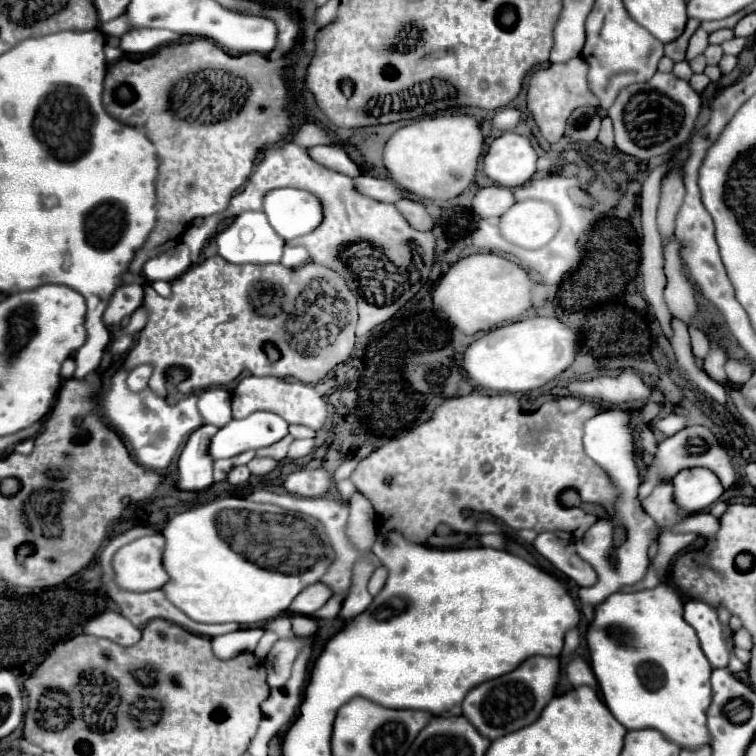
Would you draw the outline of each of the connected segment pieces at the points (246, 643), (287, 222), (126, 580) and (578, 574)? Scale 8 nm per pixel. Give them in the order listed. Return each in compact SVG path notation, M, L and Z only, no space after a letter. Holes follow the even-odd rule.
M250 628L250 630L236 630L232 634L224 634L224 636L218 636L218 638L212 638L212 648L214 648L214 654L222 660L228 660L228 658L234 658L238 656L240 652L254 652L258 640L262 638L264 630L262 628ZM232 636L238 636L238 640L230 642L228 646L218 646L216 642L222 640L222 638L232 638Z
M276 188L268 192L264 198L264 212L272 228L284 240L310 234L324 220L318 196L298 188Z
M144 536L130 544L126 544L122 550L114 556L114 572L116 572L116 584L124 586L124 590L134 592L146 592L156 590L148 586L164 586L170 576L164 570L162 564L162 552L164 552L164 536Z
M542 532L534 540L534 548L578 586L592 586L596 582L594 568L574 552L576 548L572 542L566 542L552 532Z

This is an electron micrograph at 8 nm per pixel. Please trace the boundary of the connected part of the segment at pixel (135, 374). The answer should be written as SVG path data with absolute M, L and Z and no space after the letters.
M142 364L142 366L136 366L130 376L128 376L128 386L130 390L142 390L148 386L148 380L152 376L152 366L150 364Z

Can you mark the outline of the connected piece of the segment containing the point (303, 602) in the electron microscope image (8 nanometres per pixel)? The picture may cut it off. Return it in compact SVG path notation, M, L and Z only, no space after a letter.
M322 582L308 586L306 590L302 590L302 594L298 594L298 598L294 598L290 612L312 616L316 610L320 610L332 598L332 594L334 592L330 590L330 586L326 586Z

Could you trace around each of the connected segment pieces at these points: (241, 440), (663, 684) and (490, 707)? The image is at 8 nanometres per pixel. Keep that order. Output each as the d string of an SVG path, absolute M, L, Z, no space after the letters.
M254 412L250 418L244 420L232 420L224 428L218 430L218 434L210 442L210 454L218 458L232 458L236 454L242 454L246 450L258 450L264 446L270 446L278 440L282 440L288 434L288 422L284 418L278 418L274 412Z
M668 582L642 592L616 592L602 606L596 606L594 622L588 626L588 648L592 670L598 678L602 696L614 718L628 730L654 728L684 750L696 750L710 744L706 710L712 702L710 674L712 666L700 648L694 628L682 618L682 594Z
M544 656L528 658L524 664L520 664L510 674L504 674L496 680L484 682L476 686L474 690L470 690L462 704L464 716L488 740L496 740L500 736L516 732L522 726L528 726L538 720L540 712L554 696L558 672L560 672L560 664L556 658L544 658Z

